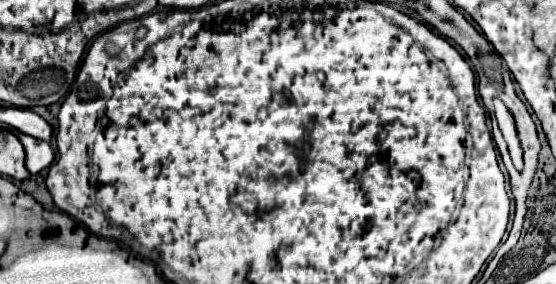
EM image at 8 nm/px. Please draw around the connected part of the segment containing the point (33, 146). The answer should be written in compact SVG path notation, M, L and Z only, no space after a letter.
M18 134L18 138L26 148L26 168L32 174L38 174L40 170L48 168L54 162L54 150L50 148L48 142L34 140L32 136L26 136L26 134Z

